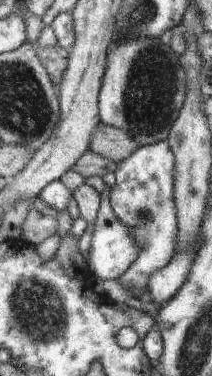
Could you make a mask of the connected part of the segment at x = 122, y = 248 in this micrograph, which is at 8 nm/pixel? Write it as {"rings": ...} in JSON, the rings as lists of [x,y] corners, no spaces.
{"rings":[[[105,185],[104,190],[100,194],[100,207],[97,217],[95,218],[94,233],[92,234],[89,258],[86,262],[81,262],[84,265],[86,273],[90,274],[93,279],[100,280],[117,280],[122,276],[130,264],[136,260],[138,256],[138,246],[136,240],[130,234],[128,226],[124,226],[114,215],[111,208],[111,188]]]}

